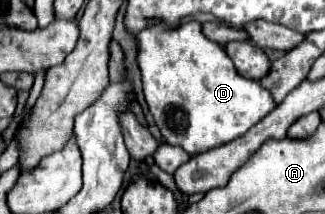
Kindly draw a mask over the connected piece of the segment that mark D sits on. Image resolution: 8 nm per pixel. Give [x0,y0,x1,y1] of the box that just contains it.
[136,21,276,155]

